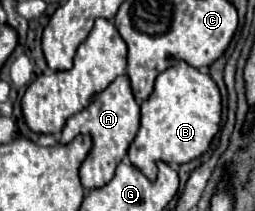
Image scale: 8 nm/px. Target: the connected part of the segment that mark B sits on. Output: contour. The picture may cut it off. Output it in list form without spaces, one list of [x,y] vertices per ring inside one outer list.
[[[179,61],[155,81],[155,91],[141,103],[141,129],[129,147],[129,161],[149,179],[157,177],[157,161],[169,165],[189,163],[209,151],[221,127],[221,93],[215,81],[199,69]]]

